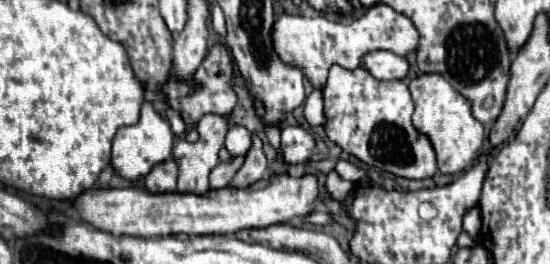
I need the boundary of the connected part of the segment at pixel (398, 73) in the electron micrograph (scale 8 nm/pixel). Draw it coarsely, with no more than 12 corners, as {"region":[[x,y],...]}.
{"region":[[387,50],[361,58],[377,80],[401,80],[407,58]]}

